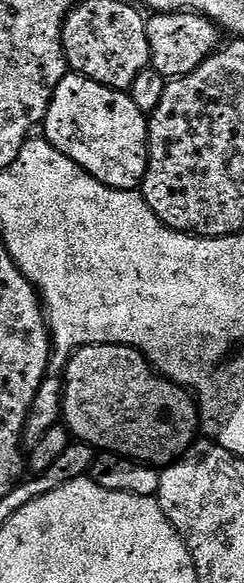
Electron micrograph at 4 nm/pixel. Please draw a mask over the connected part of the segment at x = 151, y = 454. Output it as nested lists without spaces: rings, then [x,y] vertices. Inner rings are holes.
[[[82,346],[71,354],[70,361],[67,362],[64,367],[62,417],[65,427],[77,441],[86,442],[102,452],[122,454],[126,458],[134,458],[137,462],[145,462],[155,468],[165,468],[169,466],[171,462],[178,461],[178,459],[194,445],[200,434],[198,407],[190,391],[178,386],[175,382],[171,382],[169,378],[163,378],[139,350],[133,350],[127,346]]]

